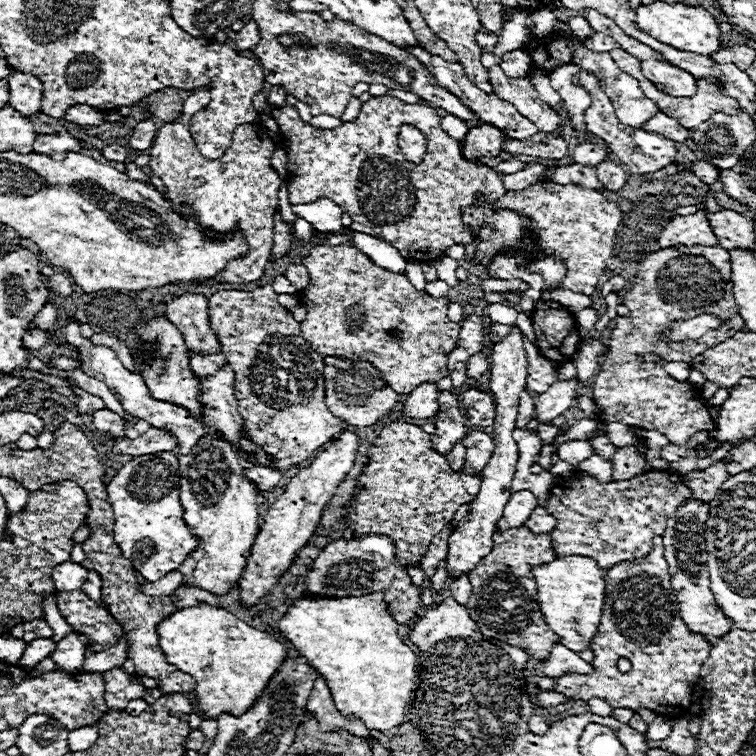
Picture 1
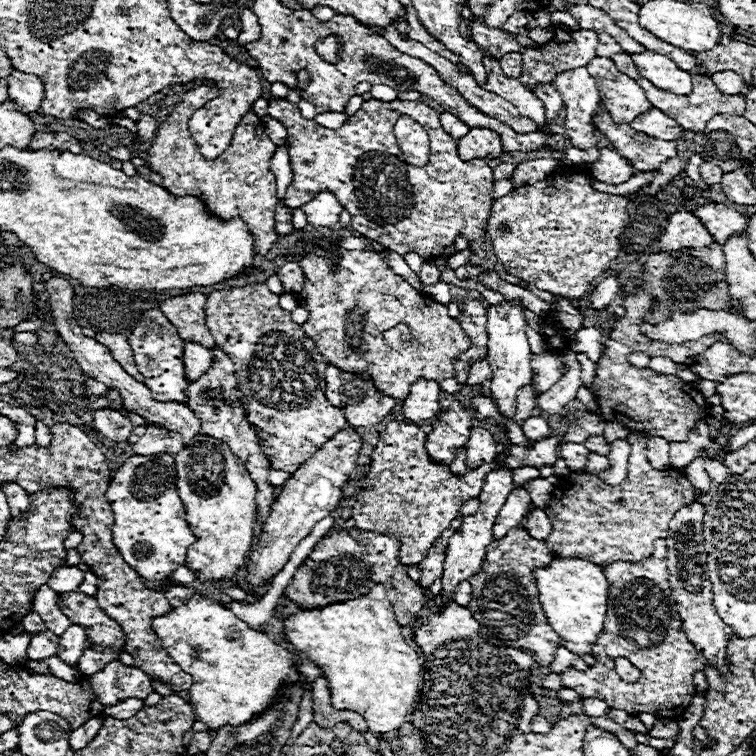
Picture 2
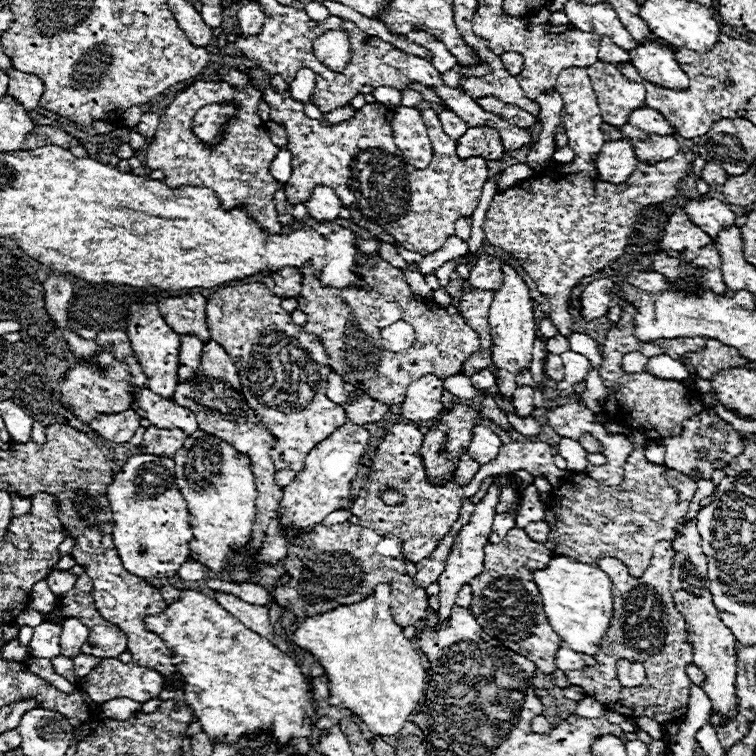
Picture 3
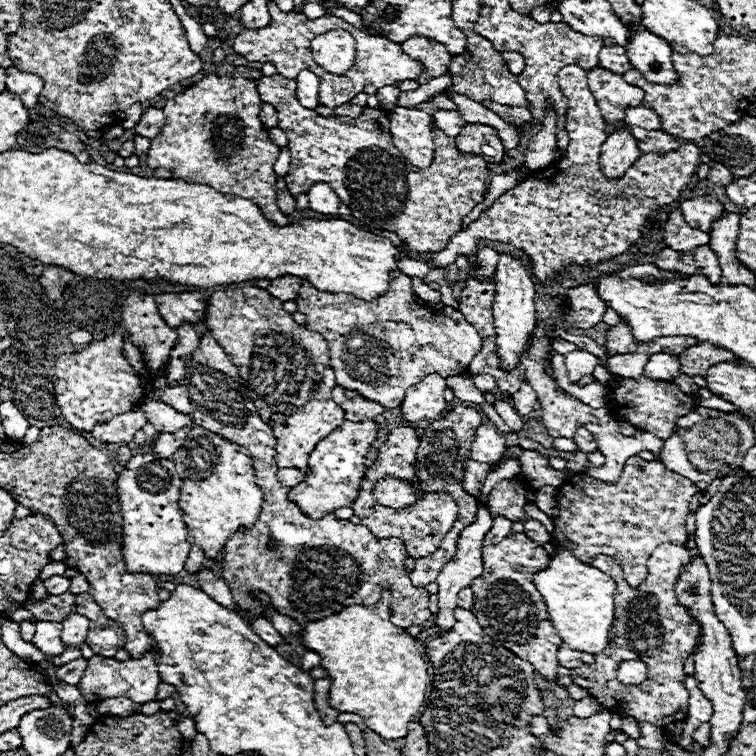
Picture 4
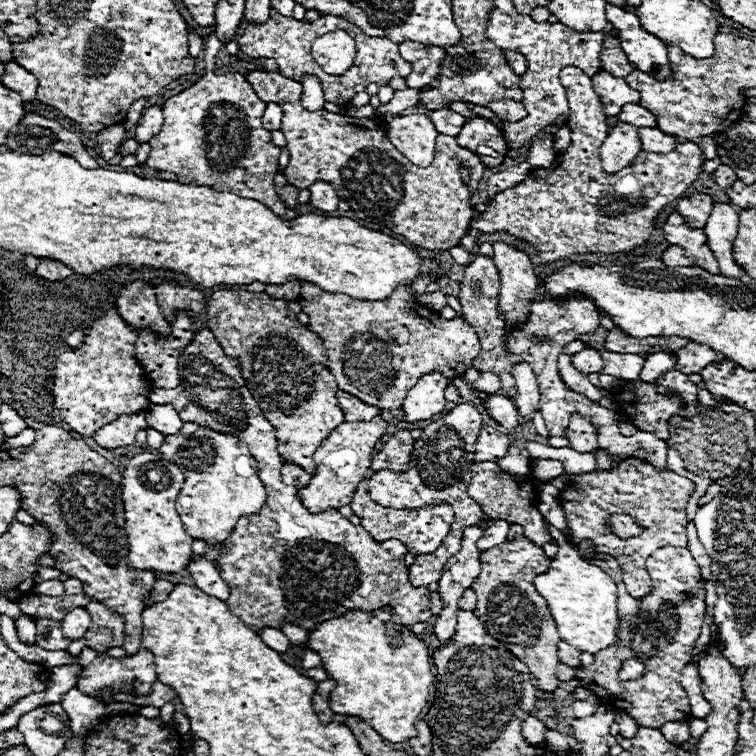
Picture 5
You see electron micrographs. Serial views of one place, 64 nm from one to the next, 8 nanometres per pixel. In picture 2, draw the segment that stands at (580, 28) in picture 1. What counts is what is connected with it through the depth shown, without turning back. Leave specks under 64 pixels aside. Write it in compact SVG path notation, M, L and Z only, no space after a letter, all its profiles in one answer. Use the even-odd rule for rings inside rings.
M552 12L550 20L554 26L558 28L566 28L566 30L580 30L580 26L576 22L572 22L572 16L568 16L568 12Z

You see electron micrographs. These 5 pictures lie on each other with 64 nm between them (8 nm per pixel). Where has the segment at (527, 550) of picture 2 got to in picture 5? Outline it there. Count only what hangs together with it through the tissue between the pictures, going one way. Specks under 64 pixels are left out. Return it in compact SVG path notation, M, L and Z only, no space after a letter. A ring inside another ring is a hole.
M520 536L512 542L504 542L488 552L482 552L480 562L480 576L472 584L472 590L478 596L474 614L484 620L484 626L492 638L500 640L520 662L528 664L530 676L534 676L540 690L554 692L560 684L556 678L556 666L560 664L560 636L546 600L534 588L534 578L548 570L550 558L542 552L542 548Z

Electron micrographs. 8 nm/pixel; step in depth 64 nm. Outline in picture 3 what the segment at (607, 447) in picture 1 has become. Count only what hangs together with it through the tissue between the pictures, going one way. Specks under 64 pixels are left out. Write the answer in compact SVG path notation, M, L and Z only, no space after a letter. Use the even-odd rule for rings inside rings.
M584 432L584 434L578 438L578 442L582 444L582 448L584 448L586 452L602 452L598 440L596 440L592 434L588 434L588 432Z

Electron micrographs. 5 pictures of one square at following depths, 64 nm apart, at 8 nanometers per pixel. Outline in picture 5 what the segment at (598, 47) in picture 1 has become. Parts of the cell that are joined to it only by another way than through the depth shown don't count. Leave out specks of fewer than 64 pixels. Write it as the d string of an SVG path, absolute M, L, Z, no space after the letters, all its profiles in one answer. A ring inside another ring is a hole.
M614 46L614 48L602 48L602 70L610 72L612 76L620 76L620 78L626 78L634 66L628 62L624 50L620 46Z

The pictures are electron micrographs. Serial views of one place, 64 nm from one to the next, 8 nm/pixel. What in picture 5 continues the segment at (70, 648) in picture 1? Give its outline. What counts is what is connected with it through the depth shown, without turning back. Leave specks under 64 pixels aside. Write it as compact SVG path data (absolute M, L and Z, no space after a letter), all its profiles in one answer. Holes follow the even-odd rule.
M76 608L70 614L66 614L62 624L64 624L64 636L76 640L76 638L82 638L86 634L92 620L90 620L90 614L84 608Z

